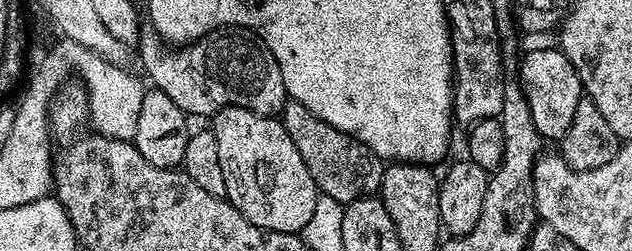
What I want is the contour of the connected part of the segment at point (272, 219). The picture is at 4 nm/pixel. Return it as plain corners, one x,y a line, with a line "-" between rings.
224,106
212,115
211,122
215,144
219,144
219,165
223,167
223,184
227,184
225,198
228,202
259,228
300,235
315,211
319,191
315,180
311,180
311,172
307,172
307,164
303,164
303,156
299,156
299,148
295,148
295,140
291,140
284,124
276,117
256,114
238,106

